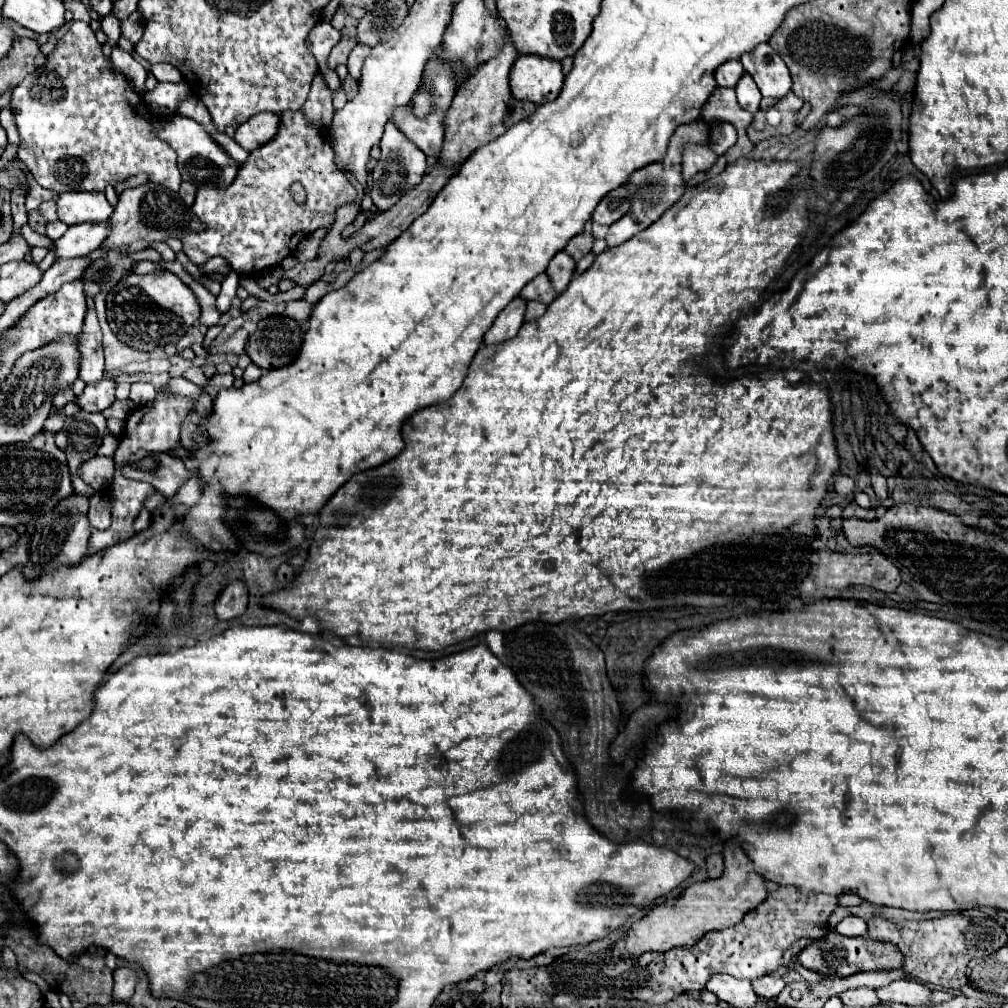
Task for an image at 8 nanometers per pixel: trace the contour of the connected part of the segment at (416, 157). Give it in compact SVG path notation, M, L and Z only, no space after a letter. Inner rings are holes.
M394 121L386 123L386 131L380 141L380 149L382 149L382 157L378 159L376 167L372 169L370 197L380 211L386 211L386 209L394 207L398 203L398 199L404 193L408 193L408 189L416 187L422 181L422 177L426 173L426 155L416 145L412 145L412 141L408 137L404 137L404 133L398 129L398 125Z

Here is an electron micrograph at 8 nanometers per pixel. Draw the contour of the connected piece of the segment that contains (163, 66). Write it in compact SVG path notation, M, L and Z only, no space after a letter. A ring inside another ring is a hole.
M169 63L153 64L149 73L152 73L159 82L178 82L178 80L183 80L180 71Z

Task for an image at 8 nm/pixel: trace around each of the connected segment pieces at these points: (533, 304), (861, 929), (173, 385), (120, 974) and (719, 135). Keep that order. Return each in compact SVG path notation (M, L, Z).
M528 301L528 309L526 309L526 321L530 319L538 319L542 317L546 311L546 305L540 303L540 301Z
M844 917L838 925L836 925L836 933L846 935L846 937L866 937L866 921L860 917Z
M178 377L178 379L168 381L168 385L164 387L164 391L172 391L174 395L182 395L182 397L198 397L204 391L204 387L198 387L198 385L190 383L188 379Z
M116 969L114 971L114 989L112 999L114 1003L128 1003L136 987L136 973L130 969Z
M718 123L710 131L710 147L714 153L724 155L736 143L736 129L730 123Z

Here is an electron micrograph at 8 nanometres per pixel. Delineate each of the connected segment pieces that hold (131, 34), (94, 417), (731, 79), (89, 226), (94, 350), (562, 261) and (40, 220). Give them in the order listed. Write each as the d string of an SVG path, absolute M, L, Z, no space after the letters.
M134 11L124 23L122 23L122 35L136 43L142 37L142 17L138 11Z
M78 411L72 417L66 417L62 431L56 433L56 445L66 453L68 467L72 473L76 493L84 493L86 497L94 495L94 489L88 487L76 473L76 469L96 455L102 437L106 431L106 417L102 413L86 413Z
M726 61L716 69L714 77L720 87L734 87L742 77L742 73L744 73L744 67L740 65L740 61Z
M110 221L102 223L80 223L68 227L68 231L56 241L56 257L88 257L90 251L98 249L106 239L110 229Z
M86 311L80 333L80 377L92 385L104 377L104 353L102 333L96 319L96 311Z
M560 251L552 257L552 261L546 269L546 275L550 277L550 281L558 293L562 293L568 287L572 275L574 275L574 267L576 267L576 261L564 251Z
M32 211L28 213L28 225L38 233L38 235L44 235L44 225L46 225L46 219L38 213L38 211Z

